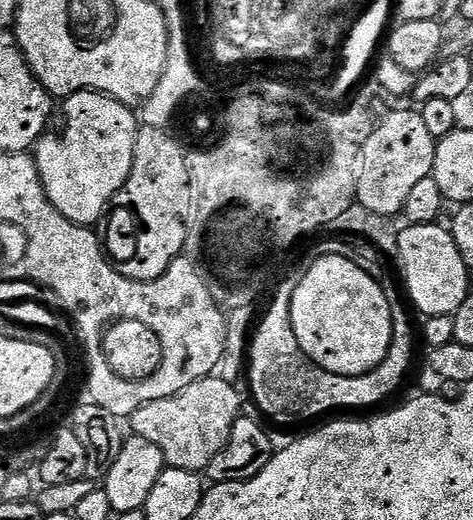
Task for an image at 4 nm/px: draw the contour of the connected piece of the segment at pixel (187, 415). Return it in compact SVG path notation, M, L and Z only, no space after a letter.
M213 375L195 381L178 395L138 407L130 418L130 425L135 436L154 443L154 447L162 451L171 468L204 471L226 447L230 431L240 416L239 391L230 382L223 381L220 375Z

